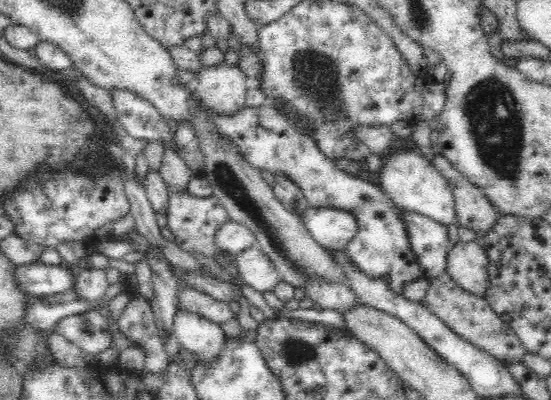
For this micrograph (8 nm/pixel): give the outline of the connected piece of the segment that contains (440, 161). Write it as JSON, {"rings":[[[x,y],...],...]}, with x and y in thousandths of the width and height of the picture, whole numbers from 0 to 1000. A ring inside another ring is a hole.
{"rings":[[[789,385],[784,408],[797,428],[797,435],[813,450],[817,473],[824,485],[829,563],[855,573],[862,583],[862,593],[873,598],[886,575],[893,573],[893,565],[907,540],[898,533],[897,513],[875,483],[873,470],[864,468],[855,453],[849,453],[849,445],[844,445],[837,430],[822,415],[811,393],[806,393],[802,385]]]}

